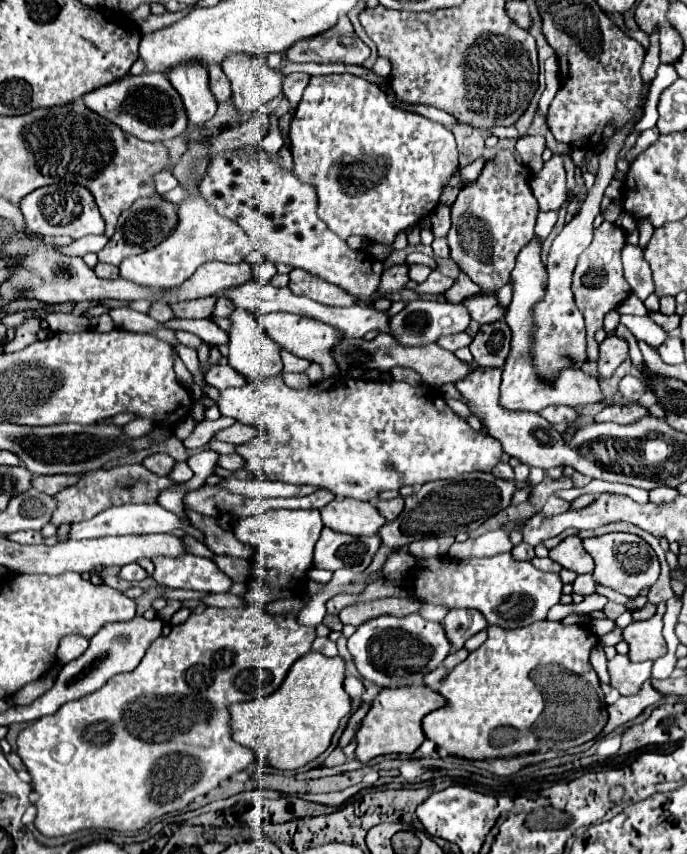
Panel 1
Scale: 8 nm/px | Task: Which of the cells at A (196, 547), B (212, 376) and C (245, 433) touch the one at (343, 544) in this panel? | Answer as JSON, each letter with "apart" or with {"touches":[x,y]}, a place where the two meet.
{"A":"apart","B":"apart","C":"apart"}

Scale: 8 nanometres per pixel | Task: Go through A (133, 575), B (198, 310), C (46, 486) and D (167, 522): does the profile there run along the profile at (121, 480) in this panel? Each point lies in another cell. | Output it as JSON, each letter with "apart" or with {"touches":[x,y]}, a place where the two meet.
{"A":"apart","B":"apart","C":{"touches":[66,487]},"D":{"touches":[111,507]}}

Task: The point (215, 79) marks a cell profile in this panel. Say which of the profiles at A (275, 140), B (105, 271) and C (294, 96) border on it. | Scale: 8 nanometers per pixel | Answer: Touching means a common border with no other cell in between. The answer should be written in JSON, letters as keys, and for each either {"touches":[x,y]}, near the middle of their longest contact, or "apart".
{"A":"apart","B":"apart","C":"apart"}

